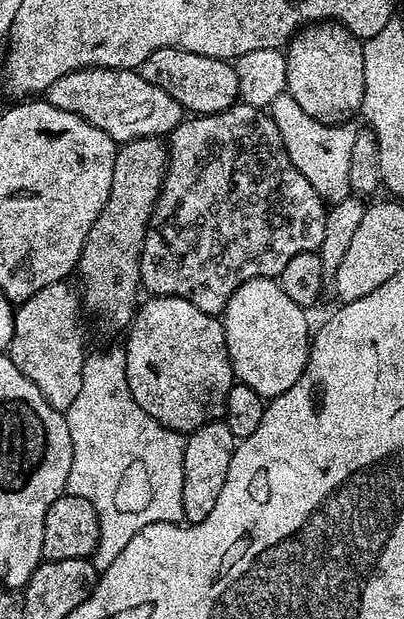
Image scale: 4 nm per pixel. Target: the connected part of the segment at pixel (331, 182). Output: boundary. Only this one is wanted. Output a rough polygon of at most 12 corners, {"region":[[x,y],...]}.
{"region":[[287,92],[268,108],[327,204],[351,197],[354,134]]}

